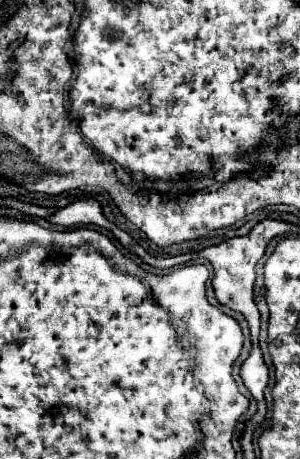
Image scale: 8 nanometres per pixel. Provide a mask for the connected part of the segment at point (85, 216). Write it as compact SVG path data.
M82 199L82 201L74 201L70 205L66 205L64 209L54 209L48 211L46 217L50 223L62 225L62 227L70 227L70 225L98 225L112 232L114 237L120 241L120 244L126 249L131 250L133 243L132 237L121 229L118 229L114 223L110 223L104 215L102 215L102 207L96 199Z

